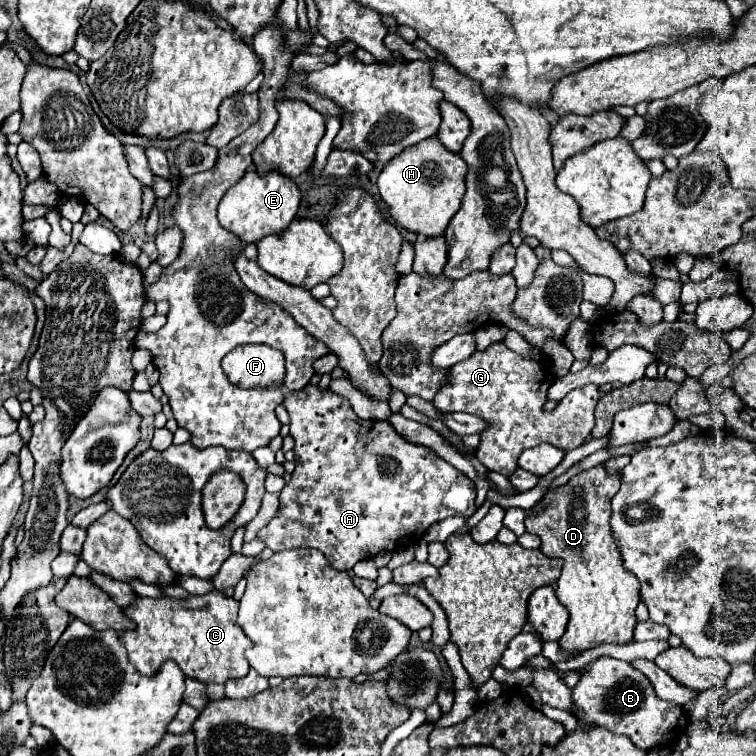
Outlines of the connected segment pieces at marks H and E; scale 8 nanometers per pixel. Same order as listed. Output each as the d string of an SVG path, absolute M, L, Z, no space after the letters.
M436 137L432 139L424 139L414 147L406 147L398 157L392 157L386 167L382 169L382 173L378 175L378 189L382 199L386 201L386 205L390 207L392 217L406 229L414 231L414 233L422 233L426 237L432 235L444 235L446 225L450 223L452 215L460 209L466 185L464 185L464 177L466 177L466 163L458 153L450 153Z
M246 171L244 177L222 197L218 205L218 219L224 229L238 235L244 243L256 243L266 235L282 233L296 217L298 205L300 189L280 171L268 171L264 175L260 175L258 171Z

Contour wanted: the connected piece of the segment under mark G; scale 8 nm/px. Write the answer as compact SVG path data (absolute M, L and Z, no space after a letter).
M492 343L484 351L474 351L466 361L456 363L448 371L448 381L434 397L434 407L440 411L464 411L480 415L488 427L480 433L476 457L490 471L512 475L518 469L518 457L524 449L540 443L552 443L562 451L576 449L584 443L594 427L594 407L601 393L598 386L588 384L567 394L552 411L544 411L548 387L554 383L550 367L544 363L540 347L532 347L532 357L512 353L504 343Z

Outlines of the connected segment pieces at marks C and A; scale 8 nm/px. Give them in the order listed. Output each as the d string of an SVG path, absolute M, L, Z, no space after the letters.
M210 591L204 595L188 595L184 599L172 599L172 597L142 597L136 595L136 603L132 607L124 607L124 613L128 619L136 623L136 629L132 631L122 631L120 633L120 643L126 647L128 661L142 673L142 675L154 675L158 667L166 661L172 659L180 665L184 675L194 677L204 683L226 683L228 679L238 679L248 673L250 665L248 659L244 657L244 651L252 647L252 641L244 635L242 627L236 623L236 613L238 613L238 601L234 597L224 595L222 591Z
M308 385L300 391L292 391L286 395L284 399L284 407L290 415L290 435L294 437L294 463L296 463L296 469L292 473L292 479L284 485L284 489L280 491L280 509L276 513L276 517L264 525L260 531L258 531L258 539L262 539L266 543L266 547L270 547L272 551L280 551L280 549L296 549L296 547L312 547L312 549L318 549L326 555L328 563L338 569L338 571L346 571L346 569L352 569L358 561L362 559L372 559L376 553L380 551L398 551L402 547L406 547L406 541L408 545L412 543L418 543L422 533L432 525L432 523L438 523L446 517L452 517L452 515L466 515L470 517L472 513L476 512L475 498L476 498L476 485L472 479L468 479L464 473L460 473L456 467L452 467L450 463L446 463L442 457L438 457L430 447L424 447L424 445L416 445L416 443L410 443L406 441L402 435L398 435L394 431L394 427L386 421L380 421L380 423L374 423L374 421L364 421L360 419L354 409L350 407L348 399L326 389L322 391L318 385Z

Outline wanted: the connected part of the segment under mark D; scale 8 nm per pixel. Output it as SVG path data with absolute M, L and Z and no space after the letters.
M596 465L592 469L580 471L566 485L546 491L546 495L536 503L532 513L526 517L526 531L542 539L540 551L544 551L548 557L564 559L562 575L556 587L556 597L568 609L570 619L568 619L566 633L562 635L558 643L562 649L570 653L586 651L600 643L630 643L632 641L632 629L636 625L634 609L640 601L640 583L624 567L624 561L620 559L620 547L610 527L610 499L618 493L620 483L622 483L622 473L610 475L604 465Z

